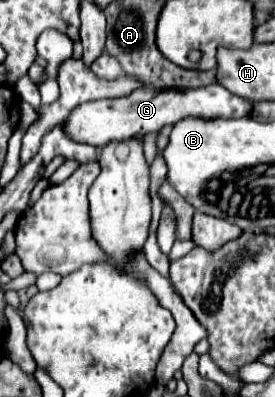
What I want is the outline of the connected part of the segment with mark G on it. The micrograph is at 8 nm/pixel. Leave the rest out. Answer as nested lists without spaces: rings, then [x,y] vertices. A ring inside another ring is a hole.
[[[211,84],[195,90],[157,90],[151,86],[135,90],[131,96],[113,98],[113,100],[93,100],[87,104],[79,104],[79,108],[71,110],[71,116],[63,122],[63,130],[71,140],[103,146],[113,140],[127,140],[137,134],[157,132],[167,124],[175,124],[185,116],[201,116],[201,118],[245,118],[251,112],[251,102],[229,94],[221,84]]]

